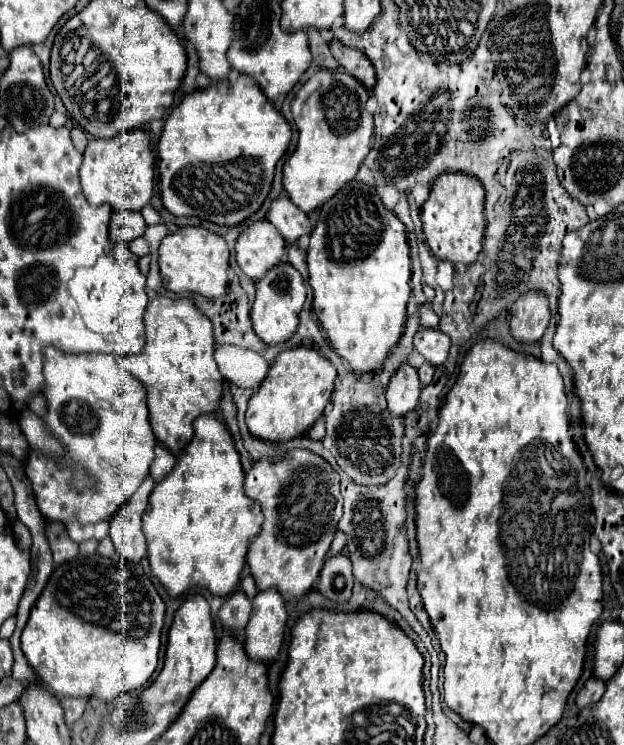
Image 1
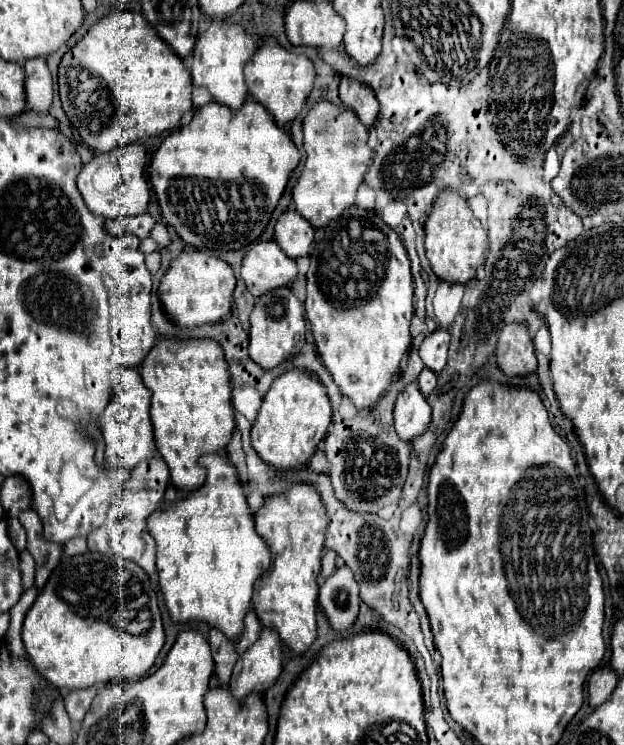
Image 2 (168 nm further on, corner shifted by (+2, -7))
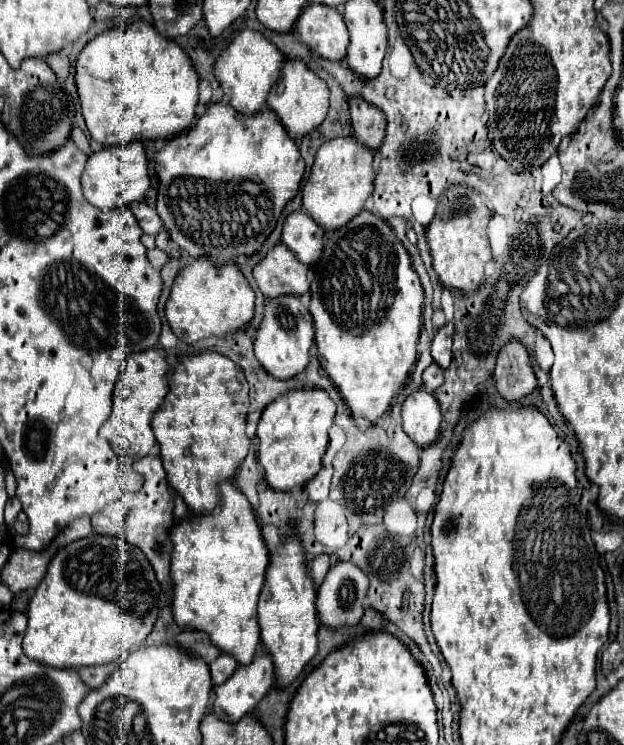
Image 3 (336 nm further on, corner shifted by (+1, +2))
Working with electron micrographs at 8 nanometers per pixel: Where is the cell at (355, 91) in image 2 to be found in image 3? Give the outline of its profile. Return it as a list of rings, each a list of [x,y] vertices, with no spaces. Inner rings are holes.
[[[362,97],[348,101],[352,113],[352,129],[356,141],[360,141],[370,151],[378,151],[386,135],[386,117],[378,107],[366,103]]]

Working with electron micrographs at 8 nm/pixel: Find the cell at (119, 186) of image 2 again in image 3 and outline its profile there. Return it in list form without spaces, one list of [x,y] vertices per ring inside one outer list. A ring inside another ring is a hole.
[[[132,141],[122,147],[106,147],[94,153],[86,161],[86,169],[82,173],[84,197],[102,211],[110,211],[114,207],[126,207],[134,201],[144,201],[148,187],[150,187],[148,159],[140,141]]]

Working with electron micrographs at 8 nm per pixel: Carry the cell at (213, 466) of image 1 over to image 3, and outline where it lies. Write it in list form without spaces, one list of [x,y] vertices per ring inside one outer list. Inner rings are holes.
[[[230,481],[220,485],[220,493],[220,505],[210,515],[178,521],[170,531],[174,543],[172,611],[180,627],[206,633],[220,653],[232,655],[240,665],[248,665],[260,649],[256,603],[270,557],[246,495]]]

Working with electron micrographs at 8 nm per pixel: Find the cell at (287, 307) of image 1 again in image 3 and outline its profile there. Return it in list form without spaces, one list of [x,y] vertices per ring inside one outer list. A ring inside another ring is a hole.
[[[284,295],[266,303],[264,321],[258,329],[254,351],[264,369],[276,379],[292,379],[300,375],[310,363],[310,347],[314,343],[314,321],[308,307],[302,305],[300,297]]]

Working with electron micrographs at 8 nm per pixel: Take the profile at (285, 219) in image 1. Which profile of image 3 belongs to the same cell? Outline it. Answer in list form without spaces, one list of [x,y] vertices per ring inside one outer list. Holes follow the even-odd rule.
[[[304,211],[288,215],[282,229],[282,243],[304,263],[314,265],[322,257],[324,229]]]

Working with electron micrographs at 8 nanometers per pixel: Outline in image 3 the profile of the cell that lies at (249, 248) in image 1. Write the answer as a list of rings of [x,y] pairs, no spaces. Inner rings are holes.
[[[276,245],[264,261],[254,269],[256,283],[264,297],[274,299],[282,295],[304,295],[310,291],[308,267],[302,265],[286,245]]]

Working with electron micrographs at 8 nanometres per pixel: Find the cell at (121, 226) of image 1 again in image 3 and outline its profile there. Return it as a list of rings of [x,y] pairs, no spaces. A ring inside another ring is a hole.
[[[140,201],[140,203],[130,205],[130,209],[132,209],[134,217],[138,219],[138,225],[142,227],[142,231],[144,231],[144,233],[156,235],[156,233],[160,233],[160,231],[164,229],[162,219],[158,217],[158,213],[156,213],[156,209],[154,209],[154,207],[150,207],[150,205],[146,205],[146,203],[142,203],[142,201]]]

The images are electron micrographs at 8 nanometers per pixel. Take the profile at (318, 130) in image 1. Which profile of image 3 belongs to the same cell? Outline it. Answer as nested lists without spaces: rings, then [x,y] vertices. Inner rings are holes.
[[[354,137],[332,139],[318,149],[310,177],[302,187],[302,201],[308,215],[326,231],[340,229],[342,225],[346,225],[346,221],[352,221],[364,209],[366,199],[372,195],[376,177],[372,159],[374,155]]]

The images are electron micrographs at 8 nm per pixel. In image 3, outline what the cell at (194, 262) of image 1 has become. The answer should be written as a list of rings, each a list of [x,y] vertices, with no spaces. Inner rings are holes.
[[[192,259],[174,281],[166,317],[174,335],[184,343],[198,343],[204,337],[228,337],[246,329],[254,319],[254,291],[234,263],[214,267],[210,259]]]

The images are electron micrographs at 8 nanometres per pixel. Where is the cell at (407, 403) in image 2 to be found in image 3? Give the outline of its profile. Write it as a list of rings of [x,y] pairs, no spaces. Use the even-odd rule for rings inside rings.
[[[424,389],[408,395],[402,405],[402,421],[406,435],[418,445],[432,445],[440,437],[442,413],[434,395]]]

